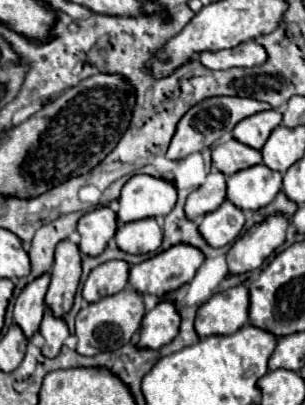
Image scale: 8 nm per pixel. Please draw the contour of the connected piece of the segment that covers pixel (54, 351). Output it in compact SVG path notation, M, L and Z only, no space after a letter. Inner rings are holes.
M47 309L47 311L45 311L45 317L43 317L43 321L41 321L41 329L39 329L39 331L41 331L43 339L45 339L45 345L41 347L41 353L43 353L45 357L53 359L55 355L59 355L59 351L61 351L65 339L69 337L69 329L67 329L67 325L65 325L63 319L53 317L51 311Z

